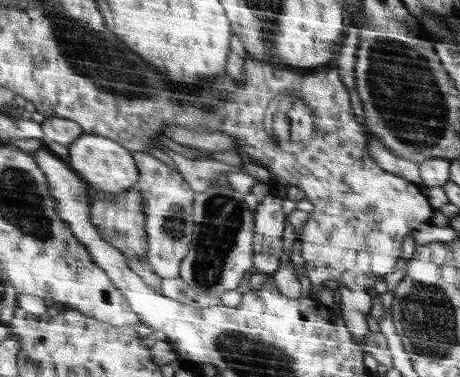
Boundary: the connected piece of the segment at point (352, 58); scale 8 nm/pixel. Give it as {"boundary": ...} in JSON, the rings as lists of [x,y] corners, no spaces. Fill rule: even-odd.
{"boundary":[[[358,16],[354,20],[354,24],[347,28],[348,36],[346,36],[346,42],[340,50],[340,56],[338,56],[338,74],[340,75],[340,80],[344,82],[346,88],[349,90],[349,95],[351,98],[351,105],[356,112],[356,121],[360,126],[365,127],[363,104],[359,99],[356,90],[355,83],[355,62],[356,62],[356,51],[358,51],[358,37],[360,32],[360,24],[358,24]]]}

